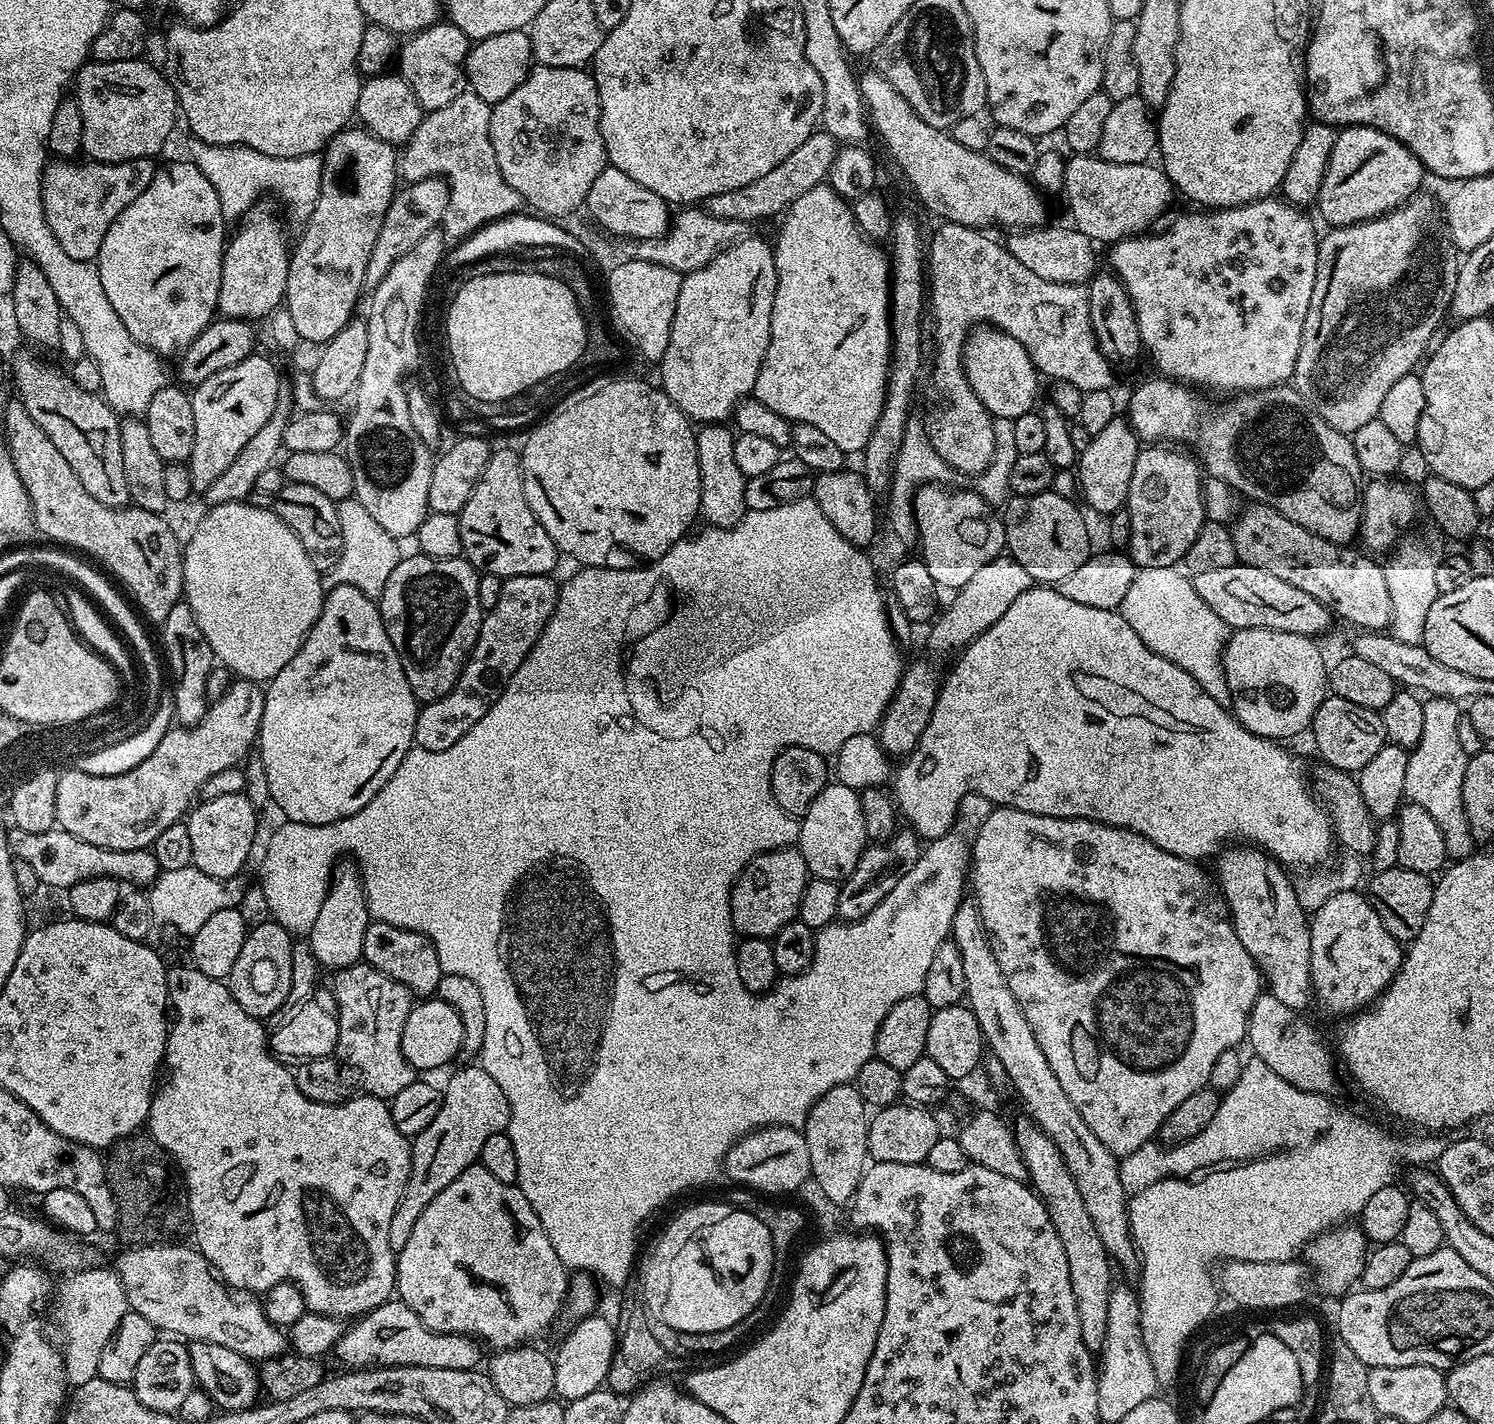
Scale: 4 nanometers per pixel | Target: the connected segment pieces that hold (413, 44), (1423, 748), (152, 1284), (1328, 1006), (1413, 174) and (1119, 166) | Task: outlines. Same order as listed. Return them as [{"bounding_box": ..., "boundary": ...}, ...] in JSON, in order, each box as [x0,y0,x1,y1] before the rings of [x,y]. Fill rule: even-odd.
[{"bounding_box":[398,22,470,112],"boundary":[[[437,22],[420,32],[411,33],[398,48],[398,73],[410,86],[424,110],[433,112],[466,90],[464,63],[468,57],[470,41],[458,26],[450,22]]]},{"bounding_box":[1404,700,1478,862],"boundary":[[[1424,700],[1422,738],[1416,747],[1408,752],[1404,787],[1407,803],[1422,806],[1422,810],[1426,810],[1430,818],[1434,818],[1438,830],[1442,830],[1446,854],[1452,862],[1472,855],[1478,844],[1472,836],[1462,802],[1462,782],[1466,778],[1469,756],[1463,752],[1461,743],[1458,742],[1458,720],[1461,715],[1461,705],[1455,700]]]},{"bounding_box":[114,1242,285,1362],"boundary":[[[144,1242],[141,1248],[128,1248],[117,1258],[114,1269],[125,1288],[129,1309],[142,1314],[161,1333],[188,1342],[218,1342],[253,1362],[285,1355],[285,1333],[268,1321],[263,1303],[255,1295],[230,1290],[199,1248],[180,1243]]]},{"bounding_box":[1310,890,1405,1016],"boundary":[[[1355,890],[1339,892],[1334,898],[1326,898],[1318,911],[1310,916],[1310,974],[1312,991],[1316,1002],[1328,1012],[1348,1016],[1368,1007],[1380,993],[1388,989],[1389,982],[1395,978],[1404,961],[1405,949],[1401,941],[1395,940],[1382,926],[1382,918],[1374,910],[1367,895],[1360,896]]]},{"bounding_box":[1318,126,1426,228],"boundary":[[[1348,126],[1337,131],[1334,150],[1320,187],[1318,209],[1320,216],[1332,228],[1341,228],[1351,224],[1360,224],[1363,220],[1373,220],[1384,216],[1396,208],[1401,208],[1406,201],[1421,191],[1420,183],[1426,179],[1420,159],[1402,142],[1377,128],[1366,126]]]},{"bounding_box":[1063,154,1174,246],"boundary":[[[1096,154],[1069,155],[1063,195],[1068,196],[1071,223],[1100,246],[1111,246],[1128,236],[1147,233],[1155,225],[1152,223],[1171,206],[1174,197],[1172,182],[1163,167],[1154,165],[1106,162]]]}]

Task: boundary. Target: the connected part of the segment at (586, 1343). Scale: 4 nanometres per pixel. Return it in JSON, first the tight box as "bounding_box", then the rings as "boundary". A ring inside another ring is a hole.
{"bounding_box":[554,1314,617,1402],"boundary":[[[600,1314],[579,1319],[570,1334],[554,1352],[554,1394],[564,1402],[584,1398],[587,1394],[601,1389],[607,1381],[610,1362],[616,1351],[617,1332],[613,1323],[600,1317]]]}

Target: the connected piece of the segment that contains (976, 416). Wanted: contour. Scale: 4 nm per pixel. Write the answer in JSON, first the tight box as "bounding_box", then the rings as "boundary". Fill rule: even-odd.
{"bounding_box":[926,222,1114,478],"boundary":[[[947,222],[941,225],[932,240],[930,236],[930,247],[926,252],[926,266],[930,271],[930,316],[936,319],[936,357],[933,360],[931,357],[930,368],[932,364],[932,388],[940,399],[940,405],[926,420],[926,431],[933,452],[944,459],[953,473],[965,472],[969,478],[975,478],[990,466],[996,443],[992,433],[994,417],[973,394],[962,367],[964,344],[973,329],[991,325],[1016,338],[1025,347],[1041,377],[1074,382],[1074,386],[1085,393],[1111,389],[1114,365],[1096,344],[1096,335],[1090,326],[1088,289],[1085,285],[1046,282],[1046,278],[1038,278],[1038,274],[1022,266],[1022,262],[1018,262],[1018,258],[1014,258],[1001,241],[999,244],[991,240],[987,231]]]}

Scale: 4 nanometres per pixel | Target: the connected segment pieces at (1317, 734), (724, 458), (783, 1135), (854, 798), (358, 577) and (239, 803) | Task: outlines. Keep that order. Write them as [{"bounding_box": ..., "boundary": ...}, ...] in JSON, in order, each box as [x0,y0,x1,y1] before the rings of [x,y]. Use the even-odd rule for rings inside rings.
[{"bounding_box":[1311,694,1386,774],"boundary":[[[1331,694],[1324,697],[1322,706],[1318,706],[1314,714],[1311,736],[1325,765],[1351,774],[1359,774],[1362,766],[1366,766],[1366,762],[1370,762],[1370,758],[1374,758],[1374,754],[1378,754],[1386,743],[1384,723],[1379,712]]]},{"bounding_box":[696,423,748,528],"boundary":[[[723,423],[703,425],[696,432],[698,470],[700,471],[700,516],[705,525],[713,528],[733,528],[748,511],[744,497],[745,477],[734,462],[736,436]]]},{"bounding_box":[722,1124,812,1194],"boundary":[[[772,1124],[769,1128],[758,1128],[755,1132],[751,1132],[750,1134],[746,1134],[743,1138],[739,1140],[739,1142],[732,1147],[731,1150],[726,1154],[726,1158],[724,1159],[724,1163],[722,1165],[723,1175],[728,1175],[730,1179],[733,1180],[736,1184],[745,1184],[745,1189],[755,1190],[760,1194],[768,1194],[764,1192],[796,1192],[800,1187],[803,1186],[804,1183],[809,1183],[812,1180],[812,1167],[810,1166],[810,1150],[806,1147],[806,1138],[804,1137],[803,1131],[798,1128],[787,1128],[786,1126],[778,1126],[777,1124]]]},{"bounding_box":[798,782,869,882],"boundary":[[[830,782],[804,811],[800,824],[798,847],[806,858],[809,873],[817,880],[843,882],[858,866],[869,838],[863,824],[860,792],[839,782]]]},{"bounding_box":[322,498,402,598],"boundary":[[[355,498],[341,500],[336,505],[338,510],[338,526],[342,526],[342,550],[338,562],[329,572],[323,573],[322,583],[325,589],[338,586],[354,586],[362,590],[362,594],[379,598],[386,586],[390,574],[394,574],[394,566],[402,558],[402,551],[397,537],[386,534],[374,517],[366,511]]]},{"bounding_box":[186,792,258,880],"boundary":[[[244,792],[200,800],[186,816],[190,843],[194,850],[192,867],[219,880],[239,877],[239,872],[243,870],[252,852],[252,843],[256,840],[256,816],[258,810],[250,804]]]}]

